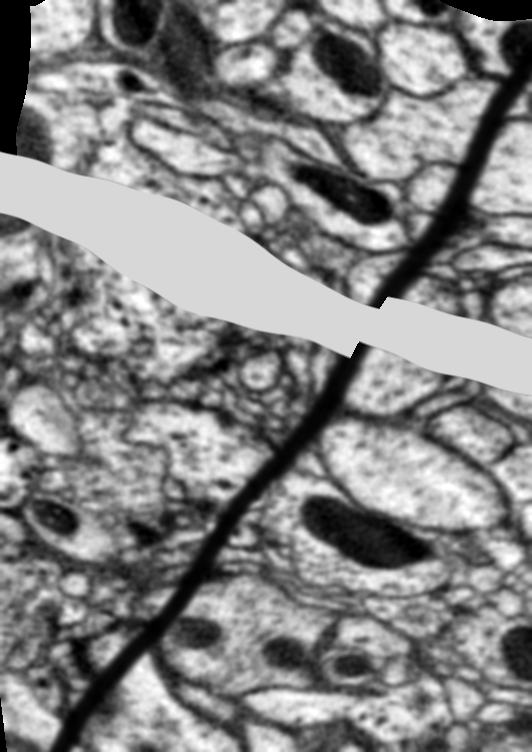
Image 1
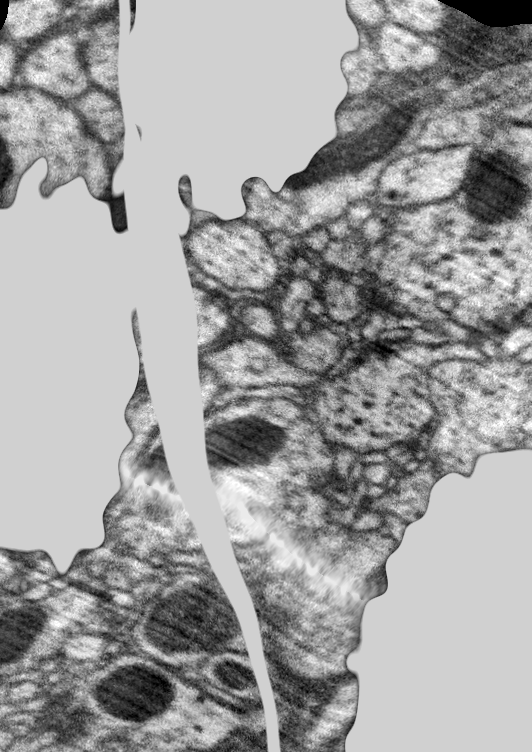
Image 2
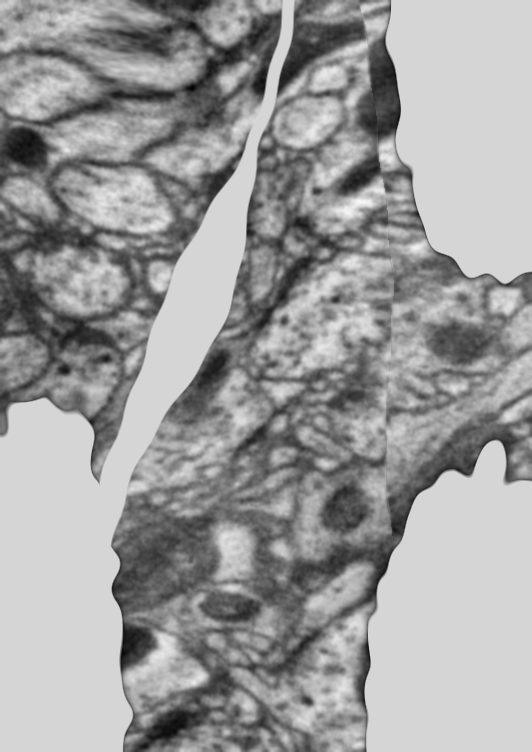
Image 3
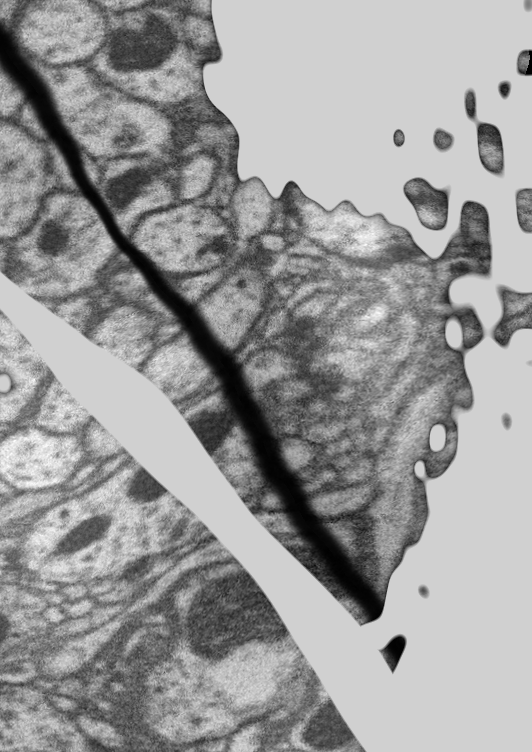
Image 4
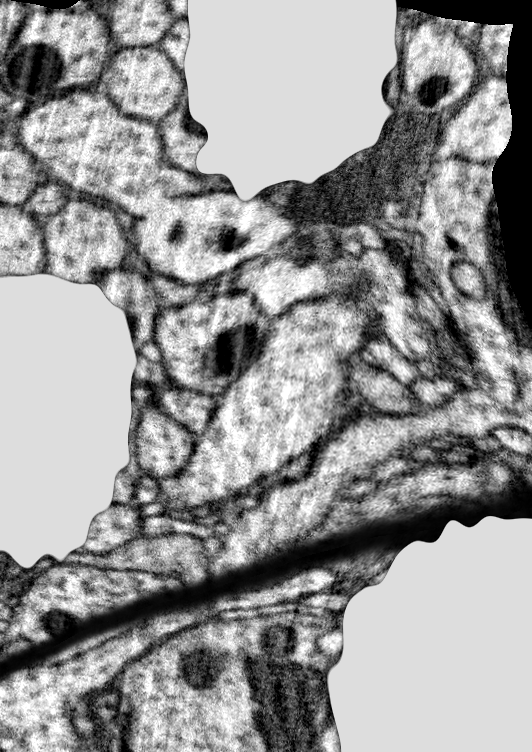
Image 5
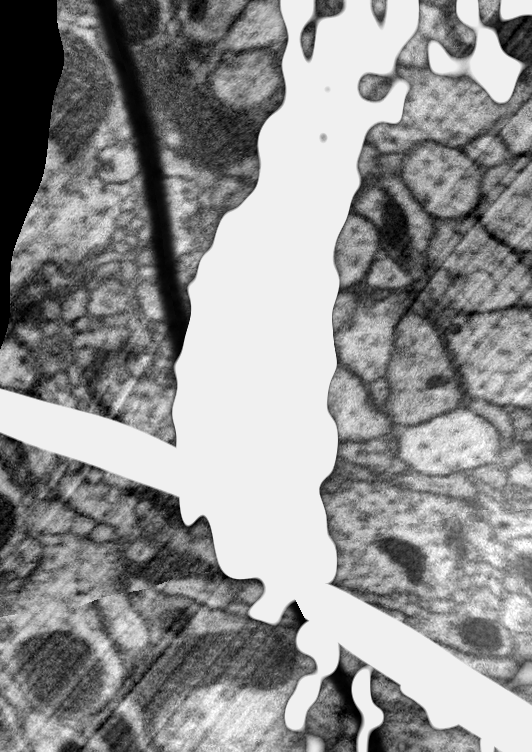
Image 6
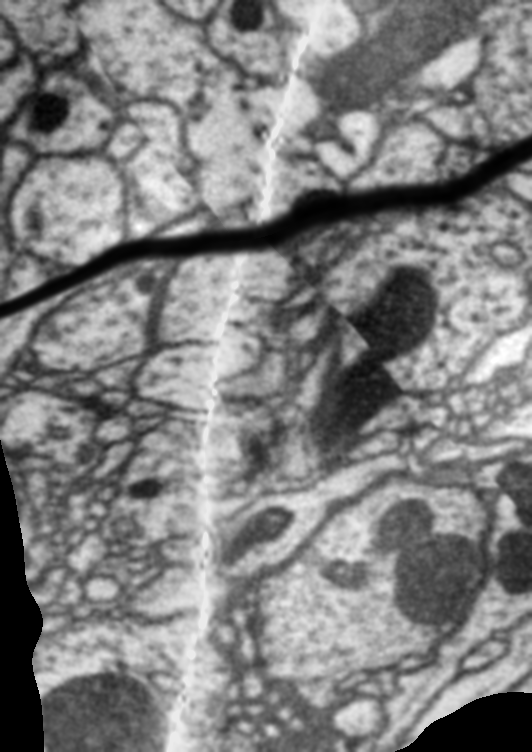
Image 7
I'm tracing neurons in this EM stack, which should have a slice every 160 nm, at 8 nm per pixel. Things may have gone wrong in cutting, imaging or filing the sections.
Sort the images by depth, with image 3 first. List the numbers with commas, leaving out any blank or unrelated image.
3, 2, 1, 4, 6, 5, 7

